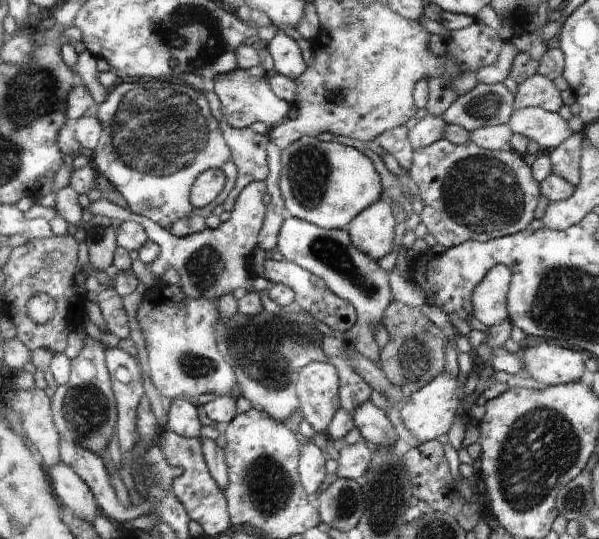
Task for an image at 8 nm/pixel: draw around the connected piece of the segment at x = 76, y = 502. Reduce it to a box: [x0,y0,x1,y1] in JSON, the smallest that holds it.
[50,460,101,523]

